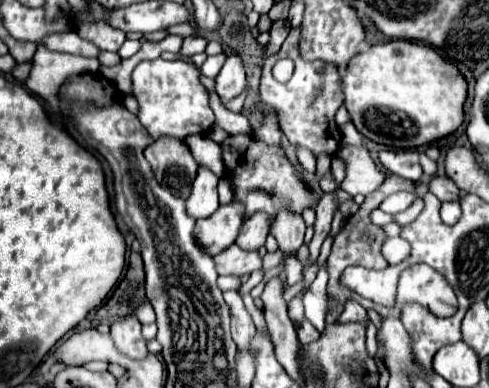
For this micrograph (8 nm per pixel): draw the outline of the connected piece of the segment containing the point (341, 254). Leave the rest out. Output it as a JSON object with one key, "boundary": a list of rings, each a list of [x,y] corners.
{"boundary":[[[388,174],[388,176],[384,178],[384,182],[380,184],[380,188],[378,188],[376,192],[372,192],[372,194],[366,196],[366,200],[362,202],[362,206],[358,208],[358,212],[352,214],[352,216],[346,220],[346,224],[342,226],[342,230],[334,236],[332,252],[330,252],[328,262],[326,262],[326,266],[328,266],[328,276],[330,276],[328,286],[326,286],[326,296],[328,296],[327,313],[334,308],[336,302],[341,304],[343,308],[350,299],[355,300],[358,304],[364,304],[364,300],[362,300],[360,296],[356,296],[354,291],[344,290],[344,288],[340,286],[340,282],[338,282],[338,280],[340,280],[340,274],[342,274],[342,270],[348,268],[348,266],[362,266],[362,268],[370,268],[370,270],[384,270],[384,268],[388,266],[386,258],[382,256],[382,244],[384,244],[384,238],[386,238],[386,236],[384,236],[384,230],[380,230],[380,226],[376,226],[376,224],[370,222],[370,212],[376,210],[386,196],[390,196],[390,194],[394,194],[394,192],[400,192],[400,190],[408,190],[408,188],[414,188],[414,182],[412,182],[412,180],[406,180],[406,178],[398,176],[398,174]]]}

